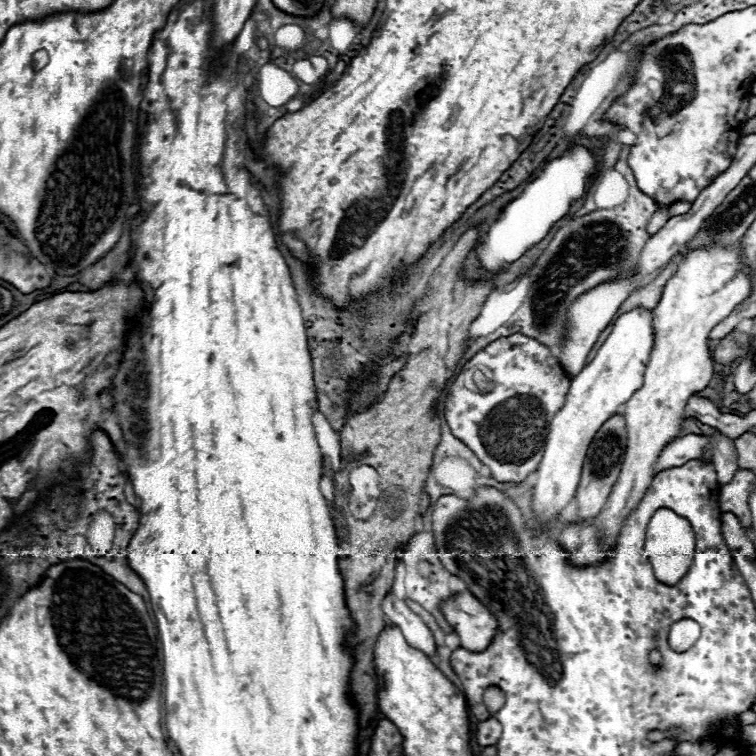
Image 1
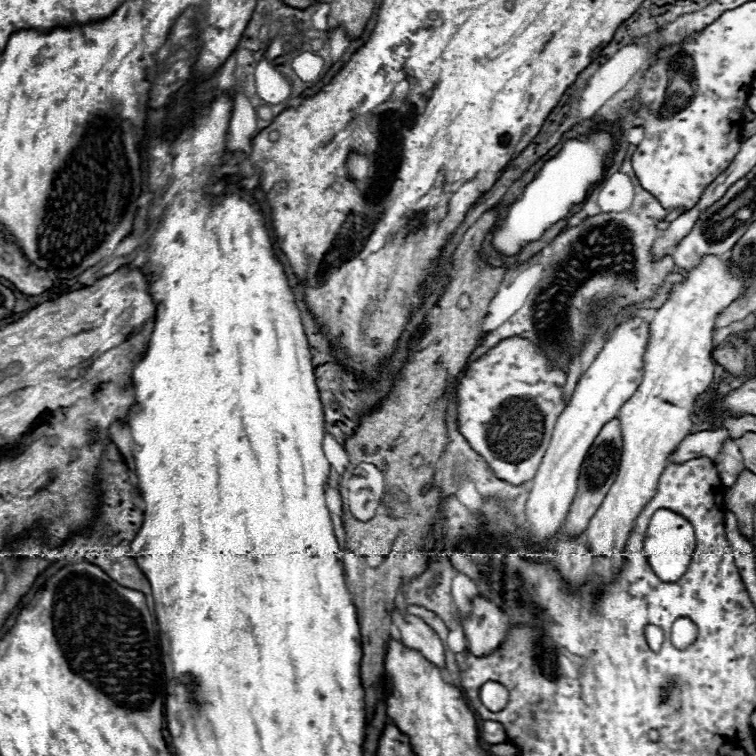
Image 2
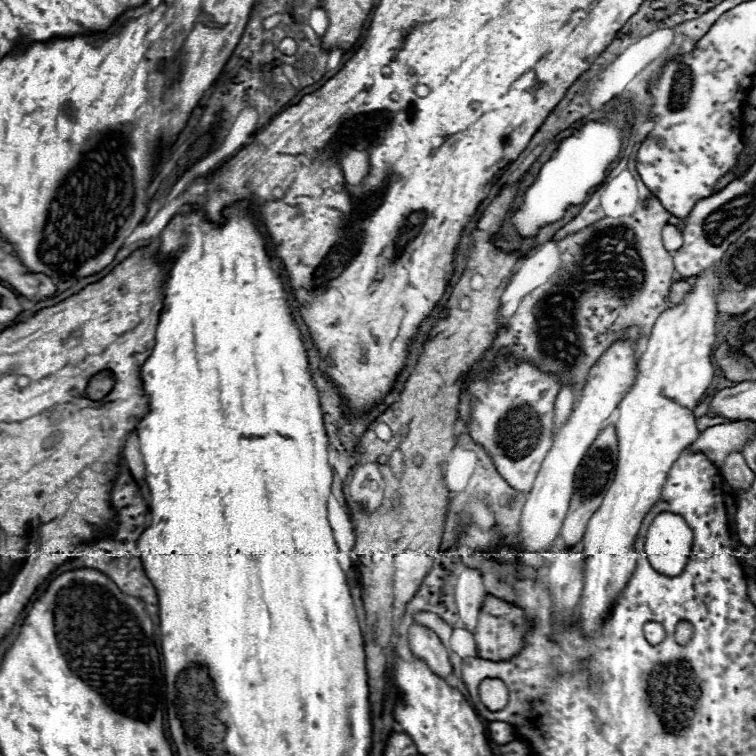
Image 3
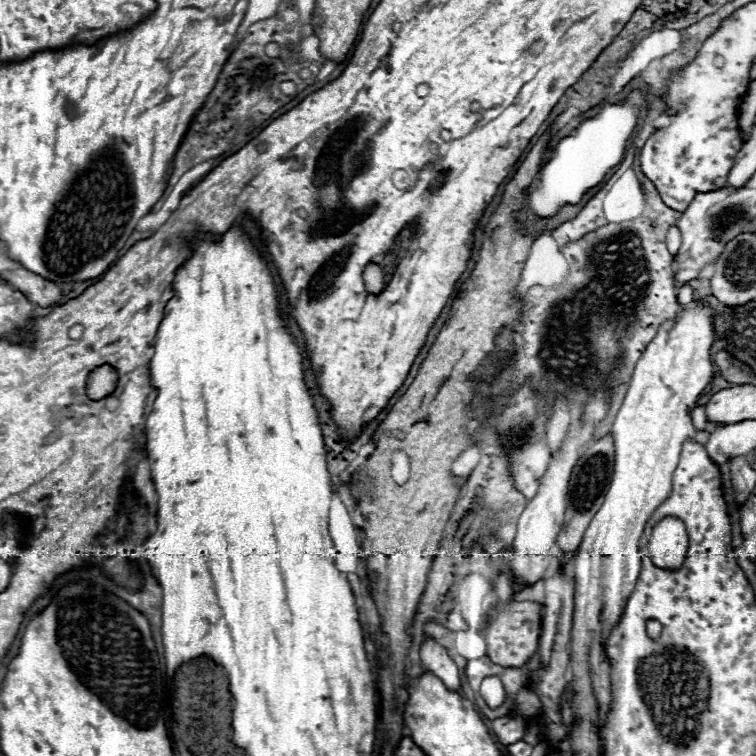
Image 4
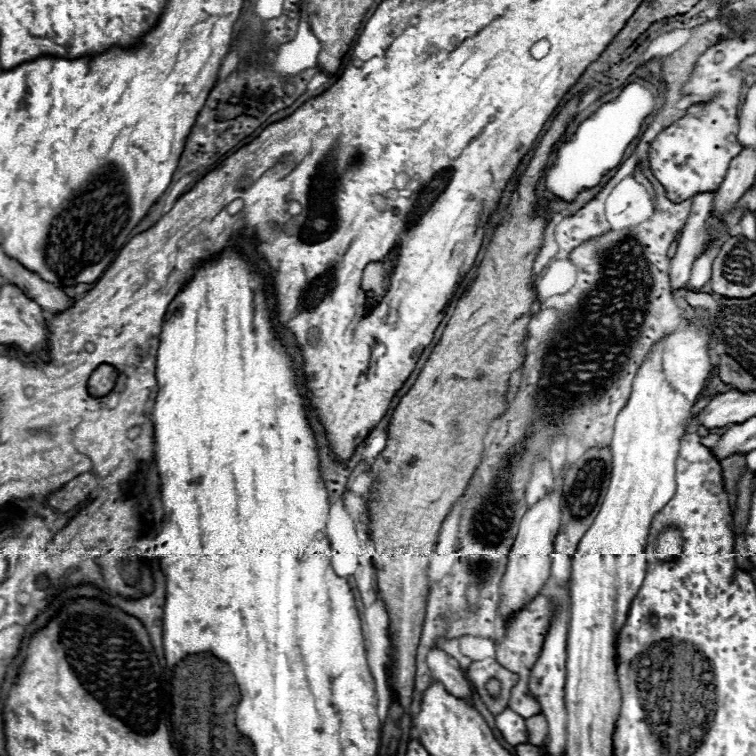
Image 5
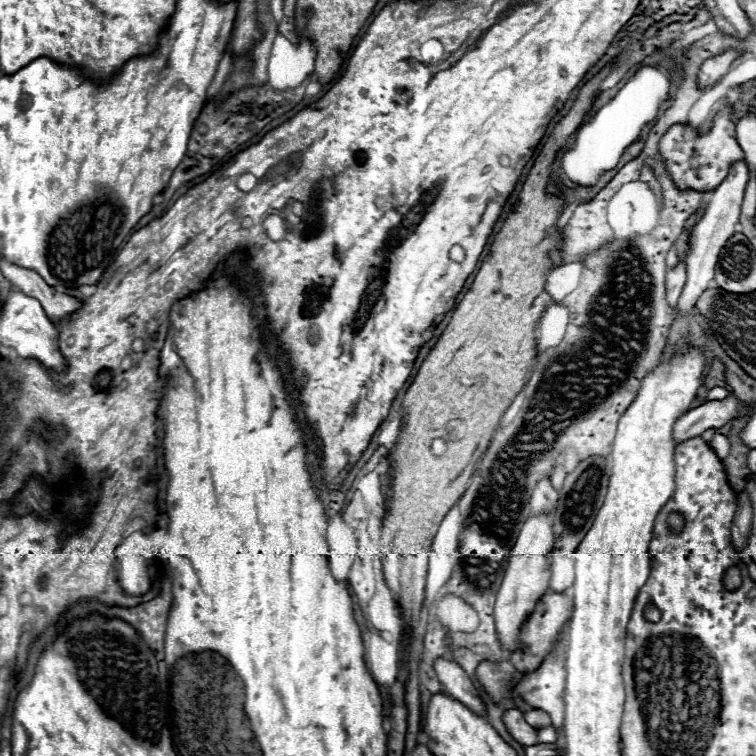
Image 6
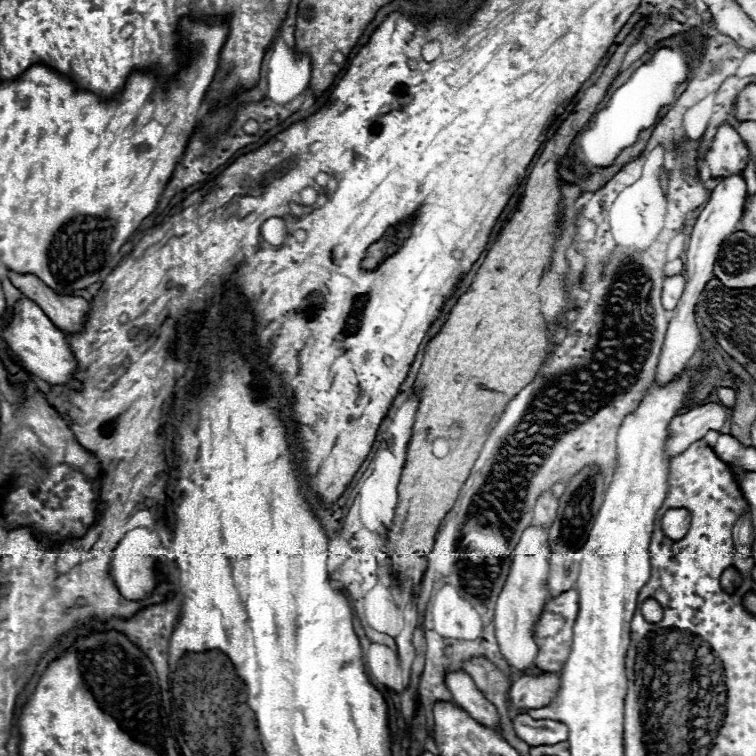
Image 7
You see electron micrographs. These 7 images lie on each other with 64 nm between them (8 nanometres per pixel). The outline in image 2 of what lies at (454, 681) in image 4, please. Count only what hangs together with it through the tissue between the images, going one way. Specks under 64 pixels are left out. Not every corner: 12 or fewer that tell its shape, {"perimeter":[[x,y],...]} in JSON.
{"perimeter":[[418,616],[392,622],[404,644],[444,670],[444,646],[436,632]]}

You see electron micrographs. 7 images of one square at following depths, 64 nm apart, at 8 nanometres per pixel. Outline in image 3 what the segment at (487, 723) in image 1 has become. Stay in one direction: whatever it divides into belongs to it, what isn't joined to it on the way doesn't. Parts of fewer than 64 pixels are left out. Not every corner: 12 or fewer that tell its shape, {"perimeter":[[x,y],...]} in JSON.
{"perimeter":[[490,722],[490,740],[508,744],[518,738],[508,722]]}

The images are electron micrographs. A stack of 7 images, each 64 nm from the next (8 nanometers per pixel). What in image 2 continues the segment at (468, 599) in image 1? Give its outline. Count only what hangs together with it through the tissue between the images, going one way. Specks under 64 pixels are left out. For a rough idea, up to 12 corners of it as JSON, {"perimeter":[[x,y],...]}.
{"perimeter":[[478,596],[462,622],[474,656],[498,650],[512,624]]}

